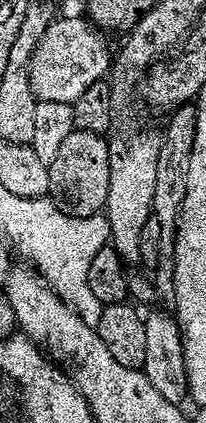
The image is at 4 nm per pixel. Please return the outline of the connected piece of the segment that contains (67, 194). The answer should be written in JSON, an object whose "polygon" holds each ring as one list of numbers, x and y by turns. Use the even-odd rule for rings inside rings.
{"polygon":[[80,132,69,134,65,142,61,142,61,150,57,150,57,158,47,165,50,195,54,197,60,208,71,216,85,218,98,216,106,209,109,194,109,154,108,141,97,132]]}

